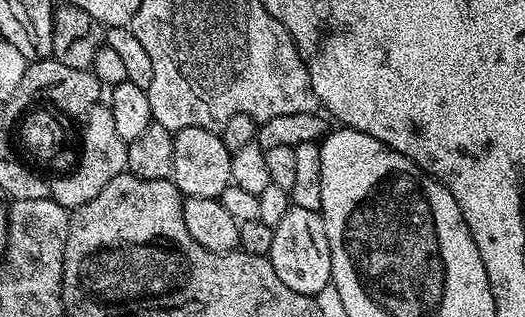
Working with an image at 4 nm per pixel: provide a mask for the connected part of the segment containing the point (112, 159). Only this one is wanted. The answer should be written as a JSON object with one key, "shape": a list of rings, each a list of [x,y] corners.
{"shape":[[[101,103],[90,107],[90,111],[82,118],[82,140],[80,143],[80,160],[71,173],[56,175],[50,181],[50,196],[63,209],[74,210],[90,203],[110,179],[125,172],[128,167],[128,142],[119,137],[114,123],[111,104]]]}

